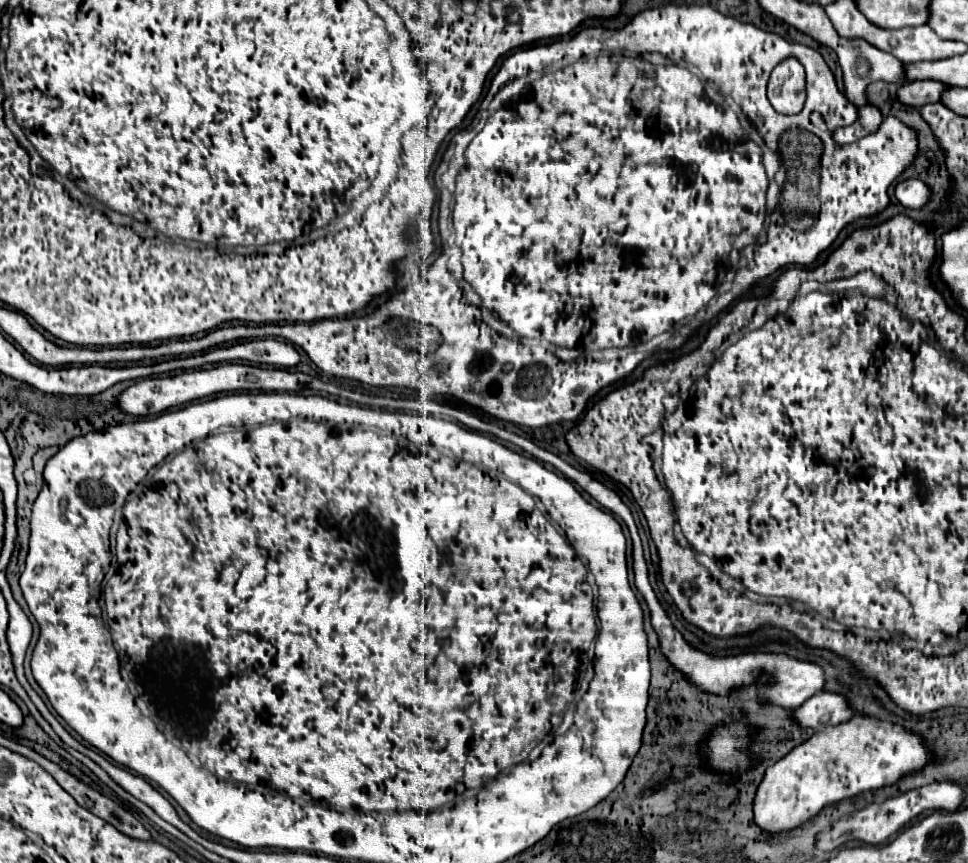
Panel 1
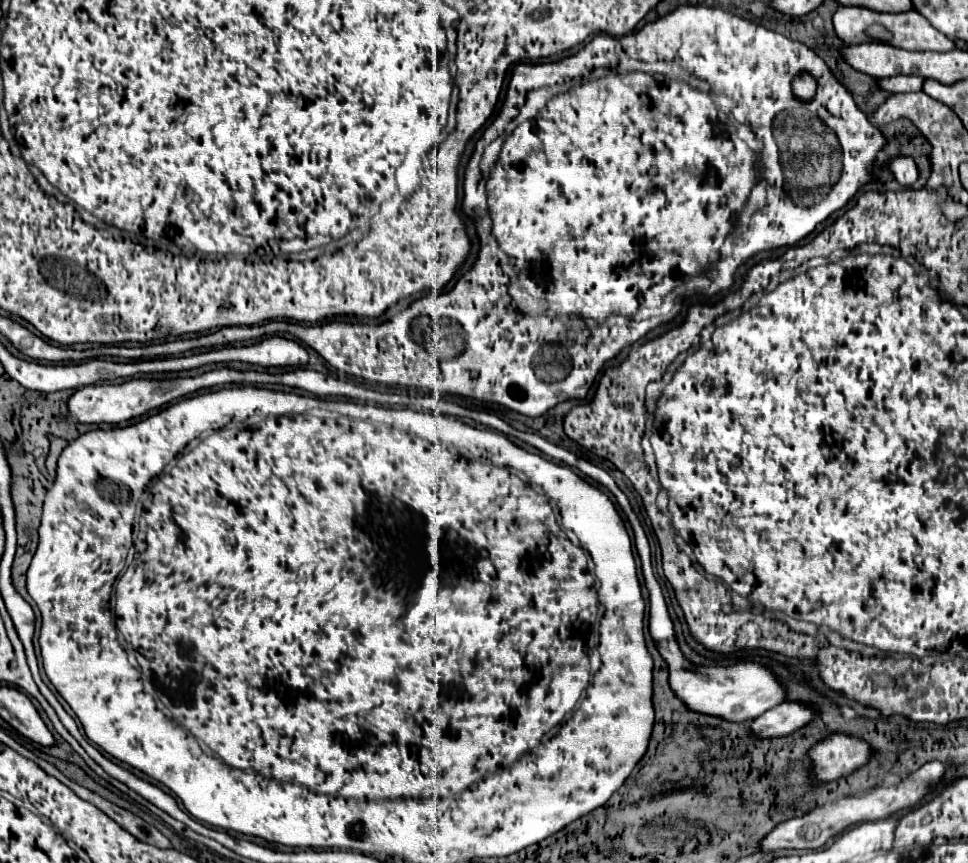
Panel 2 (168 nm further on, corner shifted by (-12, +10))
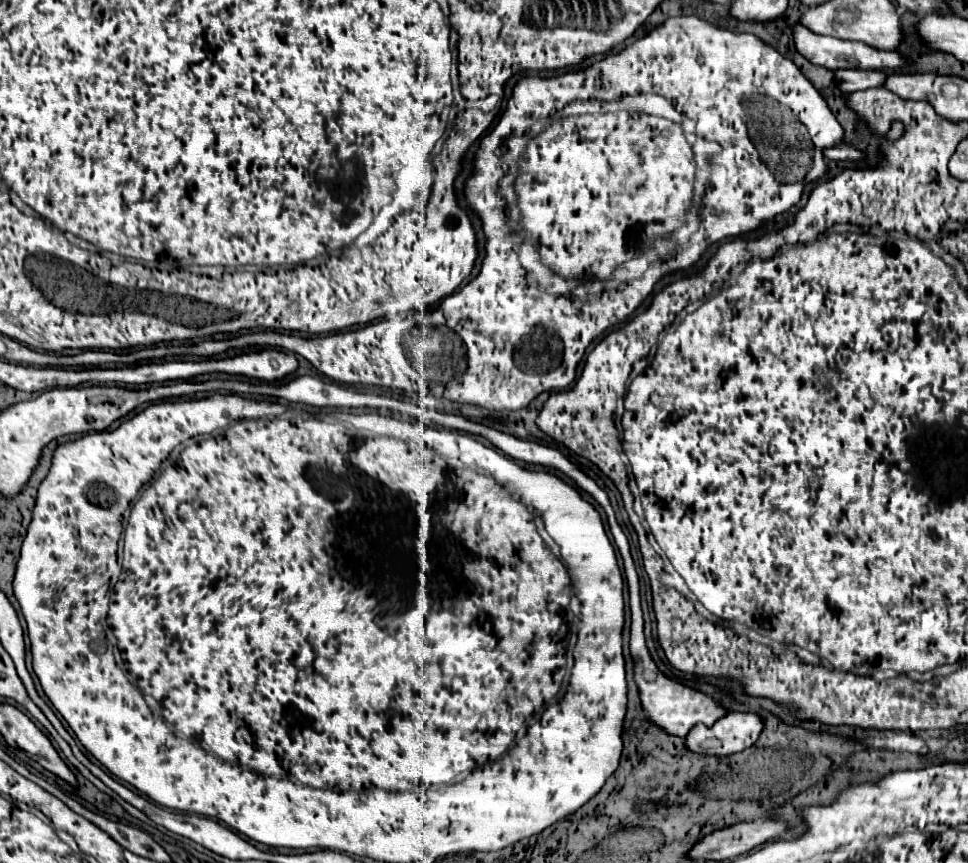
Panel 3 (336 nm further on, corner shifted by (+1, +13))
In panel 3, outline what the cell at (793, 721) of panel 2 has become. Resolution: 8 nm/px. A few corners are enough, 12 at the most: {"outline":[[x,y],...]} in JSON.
{"outline":[[731,712],[711,728],[695,726],[691,752],[729,756],[751,748],[765,722]]}

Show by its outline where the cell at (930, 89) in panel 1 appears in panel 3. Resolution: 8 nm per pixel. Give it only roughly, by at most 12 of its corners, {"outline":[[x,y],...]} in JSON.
{"outline":[[837,70],[839,88],[857,92],[883,86],[881,70]]}

